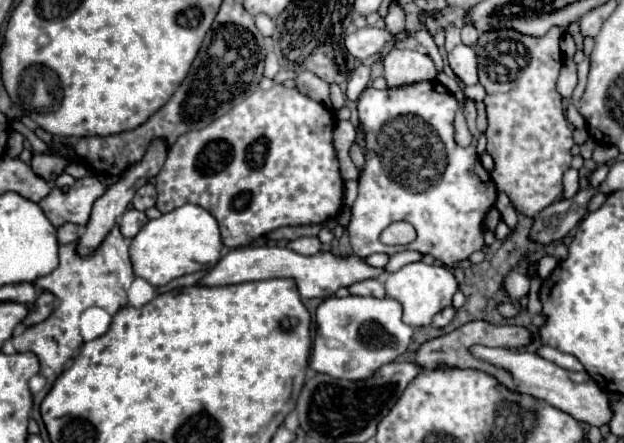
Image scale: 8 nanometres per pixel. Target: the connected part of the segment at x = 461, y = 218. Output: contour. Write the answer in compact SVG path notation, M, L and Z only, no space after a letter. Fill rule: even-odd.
M437 79L433 81L419 81L411 85L391 87L385 91L377 91L375 87L367 87L359 101L359 121L365 129L365 165L359 171L359 195L351 207L351 221L347 225L347 235L351 241L351 247L355 255L363 257L363 253L387 253L395 255L405 249L415 249L421 253L429 253L435 259L443 261L447 267L457 265L457 261L467 259L471 253L479 251L483 247L483 219L487 211L495 205L497 199L497 187L491 179L491 175L485 171L485 167L479 161L479 155L475 151L479 131L475 125L475 103L471 99L465 99L463 115L467 119L469 131L473 135L473 141L469 147L459 147L455 143L455 115L461 109L459 99ZM393 221L407 221L417 229L417 239L409 245L383 245L379 241L379 235L385 227L389 227Z

